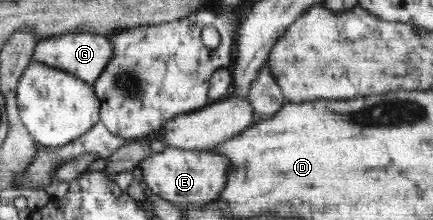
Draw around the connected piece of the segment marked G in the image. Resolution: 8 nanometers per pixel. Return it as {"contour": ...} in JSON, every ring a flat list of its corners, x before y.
{"contour":[[83,32,56,35,54,38,35,41,30,62,48,64,48,67,70,72,92,86,110,59,112,59,112,44,108,44,108,37]]}

